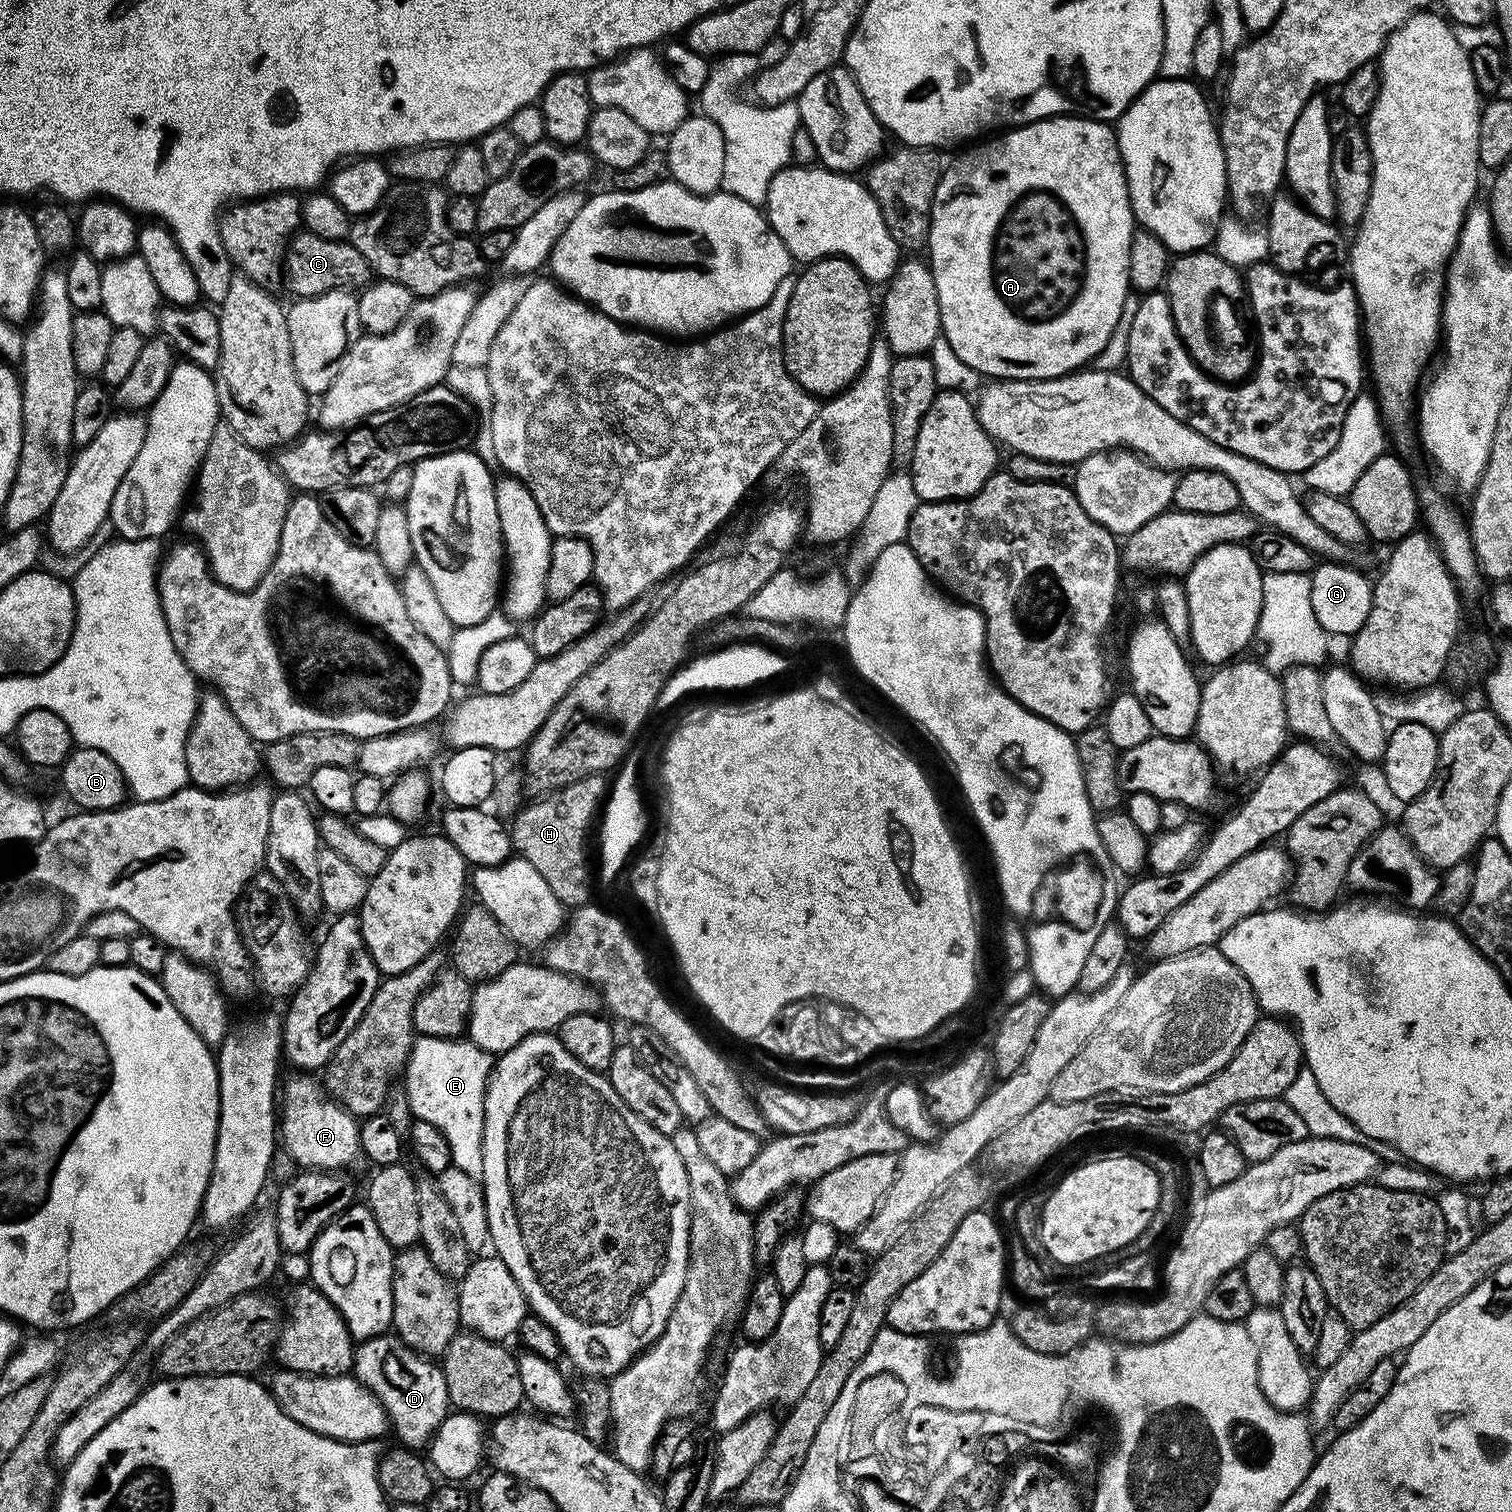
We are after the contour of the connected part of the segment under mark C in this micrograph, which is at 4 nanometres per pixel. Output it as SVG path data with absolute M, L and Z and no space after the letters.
M300 230L287 241L282 276L293 297L307 298L337 290L363 289L373 279L374 273L366 258L362 258L348 240L327 240L318 238L318 234Z

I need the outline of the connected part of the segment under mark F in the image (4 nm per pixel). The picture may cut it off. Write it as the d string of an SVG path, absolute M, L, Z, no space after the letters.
M292 1074L282 1084L282 1111L278 1116L278 1136L282 1148L300 1170L340 1172L362 1160L360 1124L324 1090L323 1083L312 1074Z

